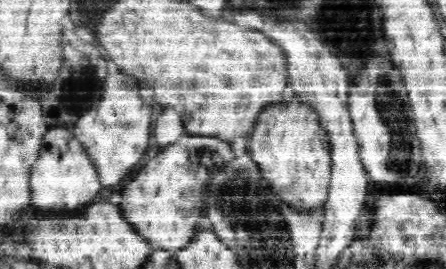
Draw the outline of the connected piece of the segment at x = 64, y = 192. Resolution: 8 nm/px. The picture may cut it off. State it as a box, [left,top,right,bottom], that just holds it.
[30,128,101,216]

